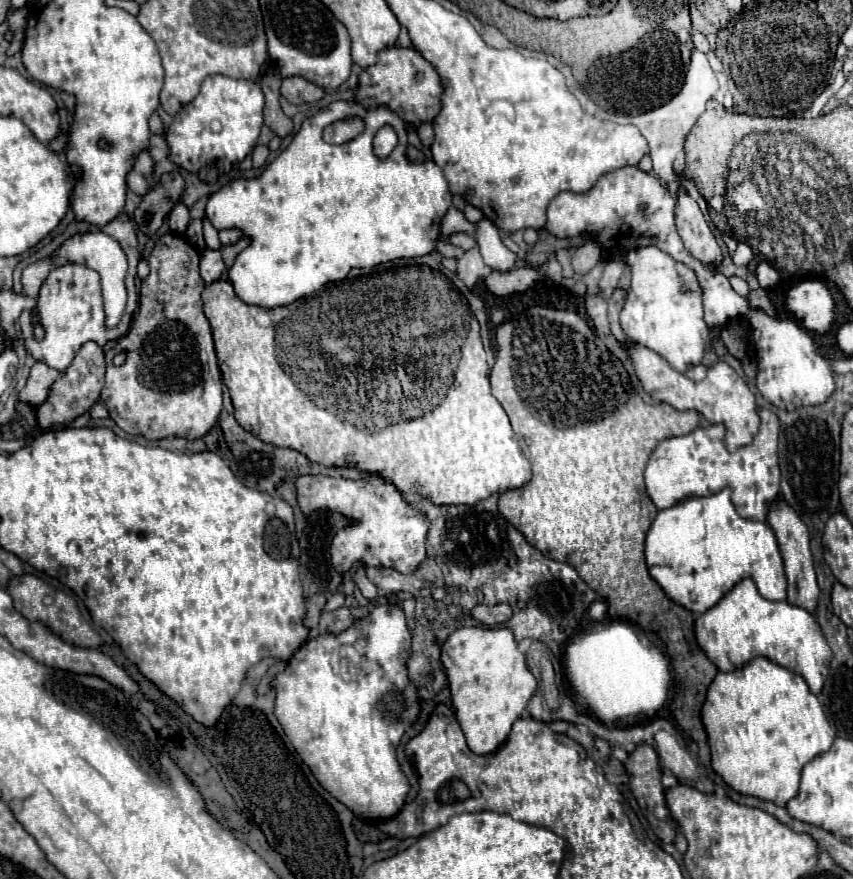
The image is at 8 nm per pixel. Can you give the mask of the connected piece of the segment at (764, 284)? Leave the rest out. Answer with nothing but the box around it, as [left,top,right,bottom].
[757,260,779,288]

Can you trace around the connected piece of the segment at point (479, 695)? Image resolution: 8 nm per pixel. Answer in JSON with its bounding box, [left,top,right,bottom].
[441,626,537,754]

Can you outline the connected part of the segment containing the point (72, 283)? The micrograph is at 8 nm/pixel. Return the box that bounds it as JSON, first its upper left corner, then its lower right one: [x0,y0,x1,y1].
[13,214,139,373]

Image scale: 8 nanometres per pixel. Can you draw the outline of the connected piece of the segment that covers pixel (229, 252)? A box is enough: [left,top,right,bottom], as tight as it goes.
[221,238,251,268]

